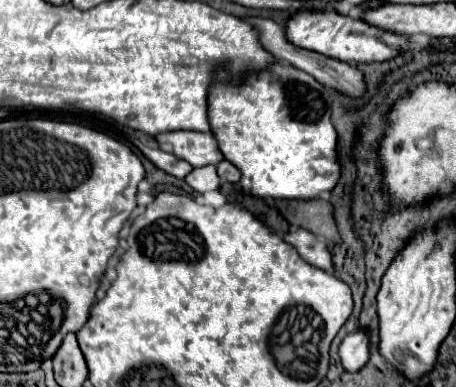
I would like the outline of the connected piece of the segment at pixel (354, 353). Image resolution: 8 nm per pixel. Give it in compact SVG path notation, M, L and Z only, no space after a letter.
M358 329L356 333L350 333L342 341L338 353L346 371L360 371L368 363L368 353L370 353L368 333L362 329Z

